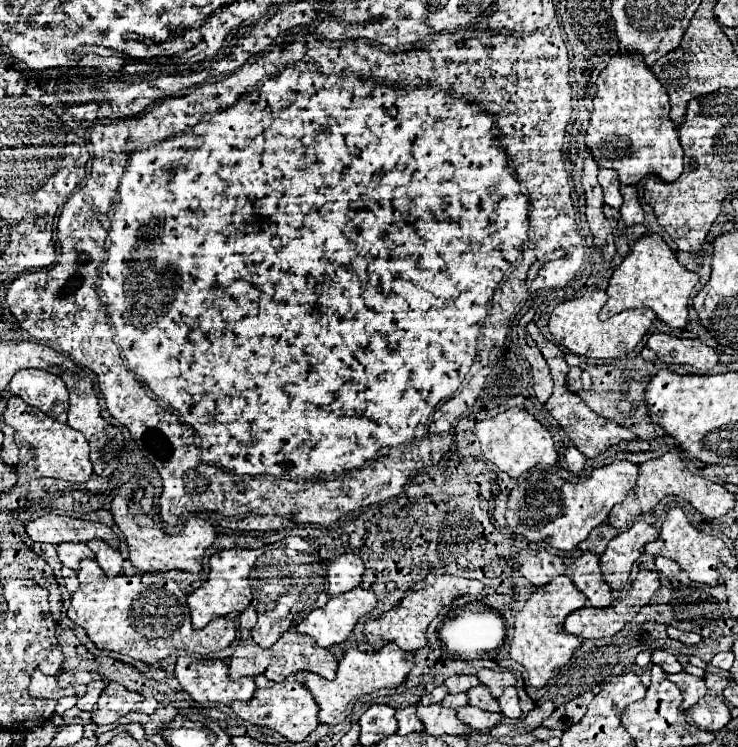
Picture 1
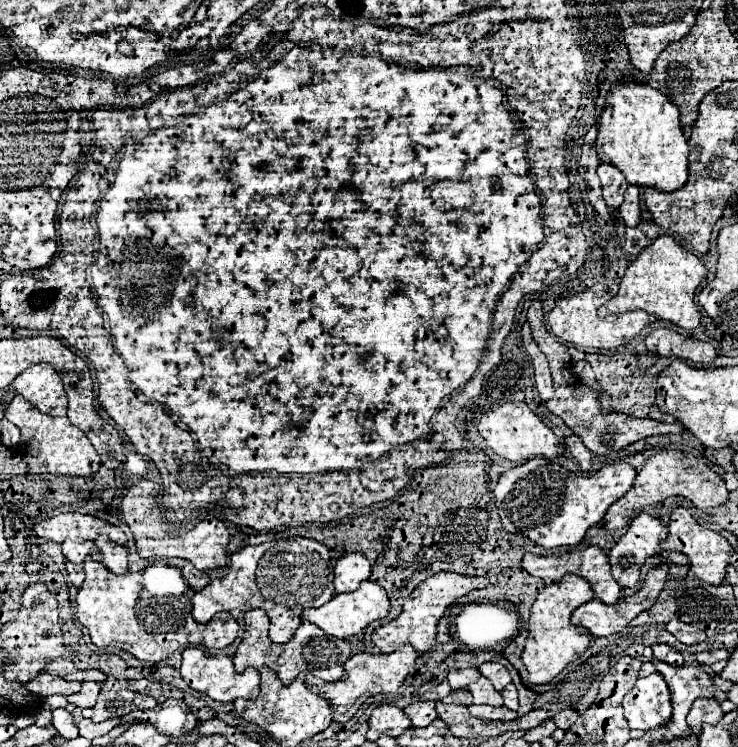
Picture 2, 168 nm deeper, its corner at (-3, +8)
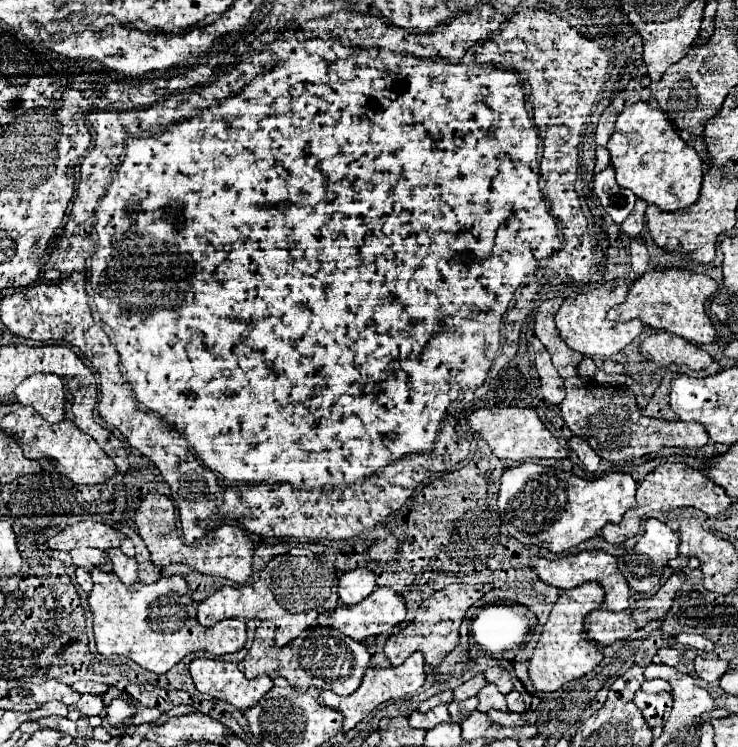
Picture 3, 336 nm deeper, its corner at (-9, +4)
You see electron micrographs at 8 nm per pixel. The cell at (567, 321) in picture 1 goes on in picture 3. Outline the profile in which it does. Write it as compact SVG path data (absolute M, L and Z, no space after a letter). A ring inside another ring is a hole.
M612 280L612 282L598 286L592 292L582 292L574 298L566 298L564 304L560 306L560 310L554 316L560 338L566 340L566 344L572 350L576 350L584 356L604 356L604 358L614 356L624 346L628 346L640 334L640 330L644 326L638 320L630 320L630 322L624 322L624 324L606 320L606 310L622 304L626 300L626 296L628 296L628 284L624 280Z

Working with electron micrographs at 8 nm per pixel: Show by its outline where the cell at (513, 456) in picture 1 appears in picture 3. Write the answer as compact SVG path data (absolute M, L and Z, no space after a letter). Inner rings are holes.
M517 406L478 408L470 414L470 426L478 432L490 446L490 450L500 460L530 460L530 458L566 458L568 450L558 444L558 440L550 434L538 414L530 408Z

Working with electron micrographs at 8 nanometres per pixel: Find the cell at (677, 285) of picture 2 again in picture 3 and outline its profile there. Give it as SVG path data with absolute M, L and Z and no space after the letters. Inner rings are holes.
M650 270L630 286L626 302L612 308L608 318L614 322L630 322L638 318L650 328L668 330L692 344L712 344L716 342L716 330L706 312L706 302L716 292L718 284L710 276L692 274L688 270Z

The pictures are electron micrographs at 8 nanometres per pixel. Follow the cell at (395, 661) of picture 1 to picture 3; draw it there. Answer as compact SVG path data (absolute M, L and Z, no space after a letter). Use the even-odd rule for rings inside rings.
M414 652L402 666L396 668L366 668L362 686L350 694L350 696L338 696L334 692L322 690L320 692L320 702L322 706L328 706L332 710L338 710L344 716L344 730L352 730L356 728L378 704L392 700L392 698L402 698L406 694L414 694L426 680L426 672L424 672L424 656L420 652Z

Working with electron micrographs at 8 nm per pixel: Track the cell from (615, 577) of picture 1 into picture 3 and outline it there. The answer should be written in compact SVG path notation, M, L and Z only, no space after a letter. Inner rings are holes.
M650 518L646 522L646 528L644 528L644 536L640 538L640 542L630 550L630 554L624 554L624 556L618 556L618 566L626 578L626 582L630 584L632 590L636 592L650 592L652 588L658 586L660 582L660 576L668 564L668 560L676 558L678 556L678 534L666 526L664 522L660 520L654 520Z

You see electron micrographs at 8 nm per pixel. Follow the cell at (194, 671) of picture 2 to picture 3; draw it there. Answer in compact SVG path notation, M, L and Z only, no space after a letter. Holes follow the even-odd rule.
M196 658L190 664L190 676L200 692L226 700L238 710L256 706L272 688L272 680L268 676L248 680L236 664L210 658Z

